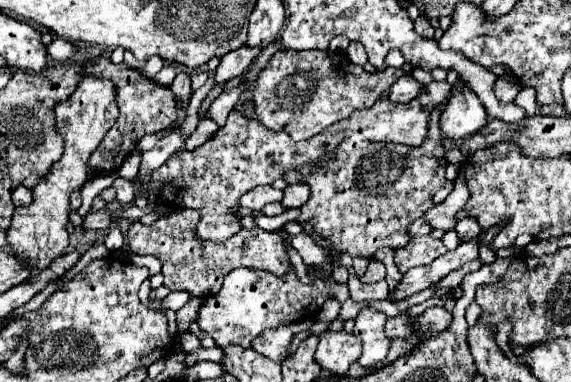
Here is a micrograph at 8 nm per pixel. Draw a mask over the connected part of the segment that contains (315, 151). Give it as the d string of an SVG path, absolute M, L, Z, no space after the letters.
M232 110L228 116L228 122L224 128L220 128L208 142L204 142L200 148L194 152L176 152L172 154L166 164L158 170L154 170L152 180L150 180L150 196L156 200L162 200L166 206L182 204L186 208L196 208L202 214L202 222L198 224L198 236L202 240L214 240L214 242L224 242L230 236L234 236L242 226L240 218L232 214L234 208L238 208L238 198L246 192L252 190L258 184L272 184L276 178L284 174L284 170L296 170L300 164L310 164L316 158L322 156L322 134L316 134L314 138L294 142L290 136L274 130L266 130L258 120L248 120L240 112Z

